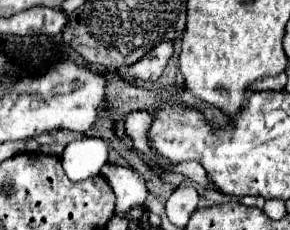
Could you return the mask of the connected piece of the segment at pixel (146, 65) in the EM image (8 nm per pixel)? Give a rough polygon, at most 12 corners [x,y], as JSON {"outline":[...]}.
{"outline":[[162,42],[128,66],[136,80],[156,82],[172,54]]}

